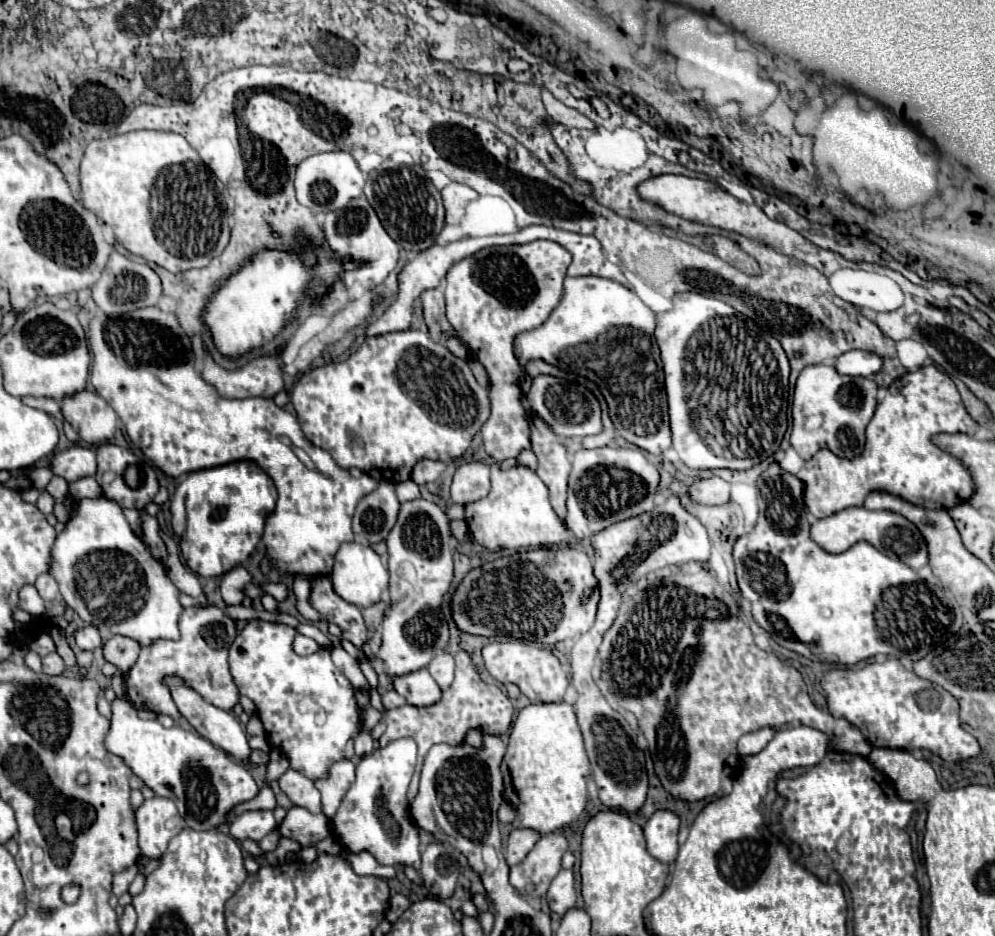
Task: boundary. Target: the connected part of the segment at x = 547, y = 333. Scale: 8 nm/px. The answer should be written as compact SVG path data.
M567 277L561 303L553 309L549 319L537 329L523 331L515 337L515 355L525 365L529 359L545 359L557 367L579 371L579 375L593 379L607 403L615 429L633 445L659 455L671 447L671 429L667 415L667 395L663 385L663 365L659 347L653 337L655 313L621 283L603 277Z

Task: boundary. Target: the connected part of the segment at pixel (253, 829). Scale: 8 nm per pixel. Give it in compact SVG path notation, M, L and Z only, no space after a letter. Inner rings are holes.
M245 811L231 823L229 833L237 841L243 841L243 839L259 841L275 827L277 827L277 821L271 811Z

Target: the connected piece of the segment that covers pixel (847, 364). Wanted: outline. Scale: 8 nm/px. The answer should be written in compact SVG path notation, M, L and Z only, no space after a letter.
M847 351L837 359L835 369L841 375L851 375L851 377L877 375L881 371L881 357L865 351Z

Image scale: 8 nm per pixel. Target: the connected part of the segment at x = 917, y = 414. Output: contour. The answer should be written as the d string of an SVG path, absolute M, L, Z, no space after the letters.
M927 365L927 367L919 367L917 371L909 371L901 377L897 377L897 381L893 381L893 385L887 387L885 399L877 405L875 415L867 425L865 451L857 459L841 459L841 457L833 455L829 449L821 449L797 473L797 477L803 481L805 509L815 517L829 517L847 507L863 505L865 495L869 491L877 491L877 489L897 495L913 505L931 507L931 509L943 509L943 507L951 509L953 505L965 503L973 495L973 479L971 479L967 467L953 455L935 447L931 437L935 433L975 435L977 429L979 429L979 425L967 413L967 409L961 401L961 395L949 375L939 371L935 365Z

